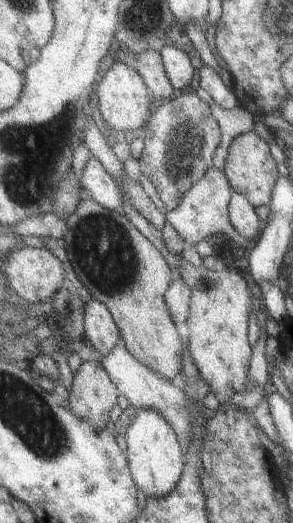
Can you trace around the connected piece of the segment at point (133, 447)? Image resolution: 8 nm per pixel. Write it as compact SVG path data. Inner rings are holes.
M151 408L135 409L137 413L125 433L130 470L143 495L147 498L162 498L173 491L181 479L186 465L184 449L172 425L159 412Z

